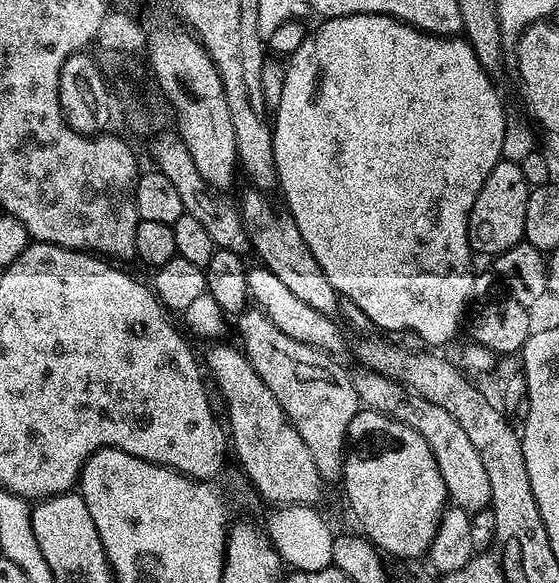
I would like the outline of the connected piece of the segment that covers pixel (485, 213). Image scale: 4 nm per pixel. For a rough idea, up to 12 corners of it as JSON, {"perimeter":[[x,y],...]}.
{"perimeter":[[500,159],[469,211],[476,254],[524,240],[532,186]]}

